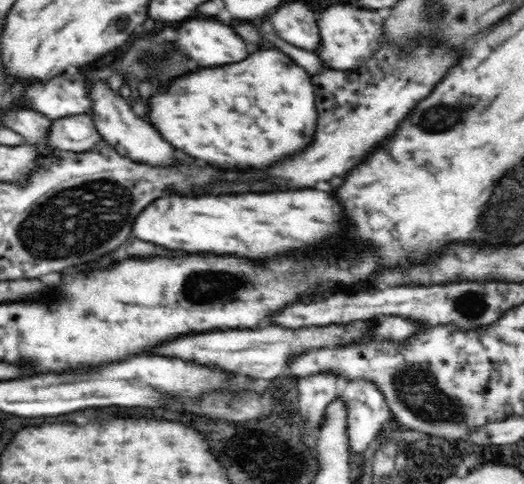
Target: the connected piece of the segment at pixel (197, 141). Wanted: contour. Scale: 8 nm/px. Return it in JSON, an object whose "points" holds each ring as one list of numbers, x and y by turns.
{"points":[[261,48,245,60,219,68,201,68,177,78,167,90,149,98,147,120,173,146,195,154,217,168,269,168,277,160,299,152,299,146,316,131,315,98,309,74,277,48]]}

